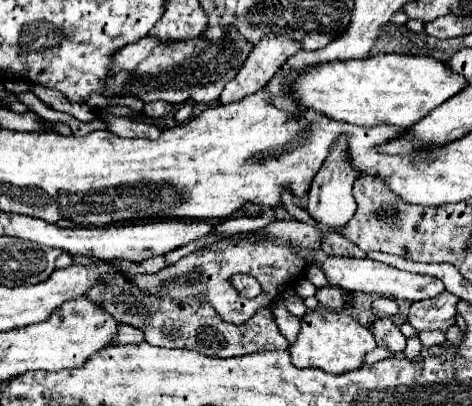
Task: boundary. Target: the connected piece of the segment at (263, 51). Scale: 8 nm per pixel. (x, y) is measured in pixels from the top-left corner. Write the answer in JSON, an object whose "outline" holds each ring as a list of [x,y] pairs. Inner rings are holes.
{"outline":[[[270,35],[268,39],[264,39],[260,47],[252,49],[252,53],[244,61],[238,75],[230,83],[226,83],[220,95],[220,103],[228,105],[232,101],[240,101],[250,93],[260,91],[268,83],[268,79],[272,79],[278,67],[288,57],[298,53],[298,49],[300,45],[292,43],[292,39],[276,39],[276,35]]]}

